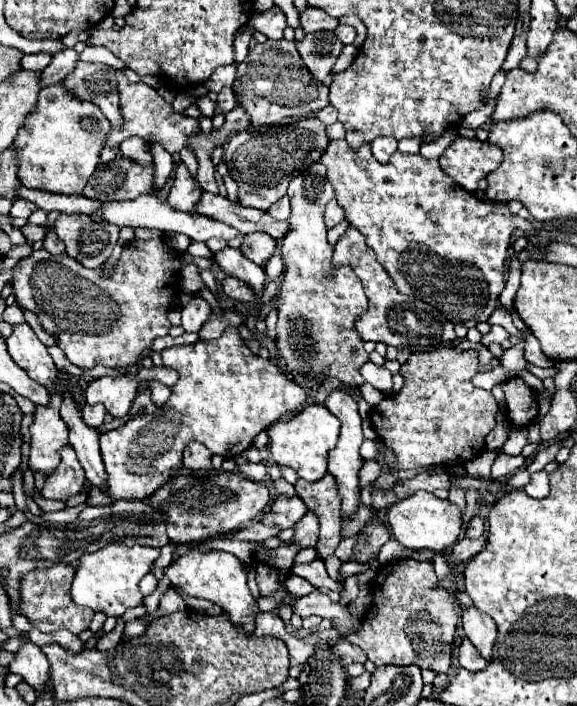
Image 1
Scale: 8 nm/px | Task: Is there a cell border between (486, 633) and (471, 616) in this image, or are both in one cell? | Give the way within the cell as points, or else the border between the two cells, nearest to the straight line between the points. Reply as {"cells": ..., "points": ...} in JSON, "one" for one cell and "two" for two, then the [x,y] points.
{"cells":"one","points":[[478,625]]}

